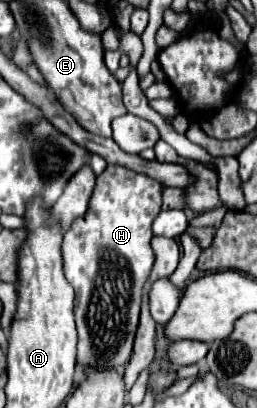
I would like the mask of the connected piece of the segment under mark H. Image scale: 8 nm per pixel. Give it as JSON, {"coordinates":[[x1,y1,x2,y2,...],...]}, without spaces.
{"coordinates":[[107,166,97,176,97,186,87,212,73,220,63,236,65,278,75,288,75,320,79,332,77,364,119,368,129,362,139,322,141,288,153,268,151,224,161,210,163,186,133,174,123,166]]}

